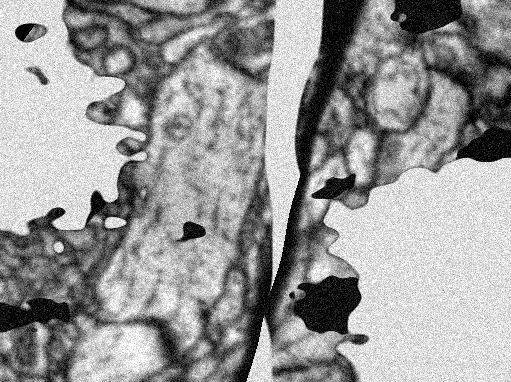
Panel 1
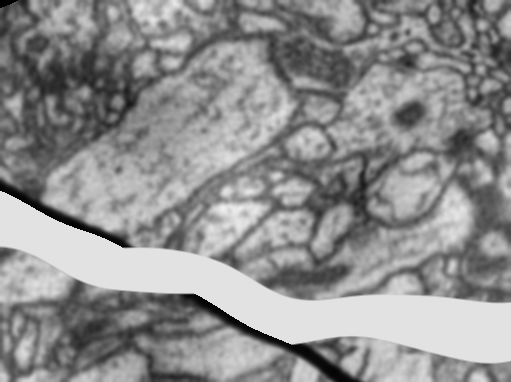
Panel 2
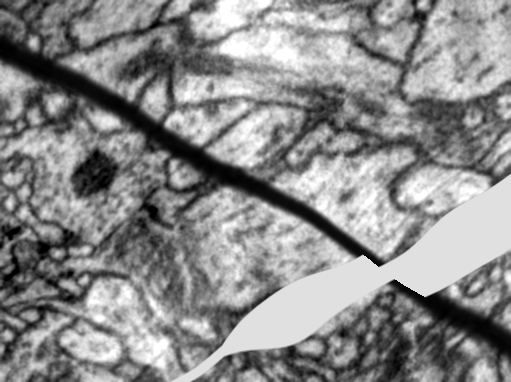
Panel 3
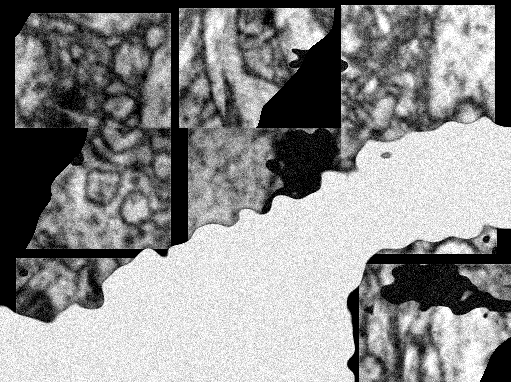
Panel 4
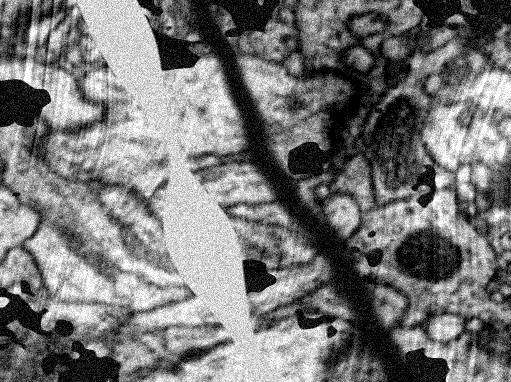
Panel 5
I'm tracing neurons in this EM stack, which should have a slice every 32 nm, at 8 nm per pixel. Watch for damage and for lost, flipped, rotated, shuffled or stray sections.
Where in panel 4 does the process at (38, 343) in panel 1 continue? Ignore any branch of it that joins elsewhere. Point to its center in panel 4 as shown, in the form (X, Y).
(381, 111)

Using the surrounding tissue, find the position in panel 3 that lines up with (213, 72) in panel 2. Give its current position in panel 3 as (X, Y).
(252, 280)

